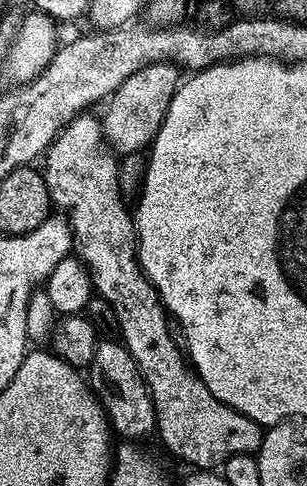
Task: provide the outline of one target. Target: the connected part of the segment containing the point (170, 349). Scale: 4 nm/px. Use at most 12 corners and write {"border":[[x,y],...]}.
{"border":[[76,115],[41,170],[94,294],[195,469],[258,452],[264,428],[189,366],[133,250],[116,152]]}

